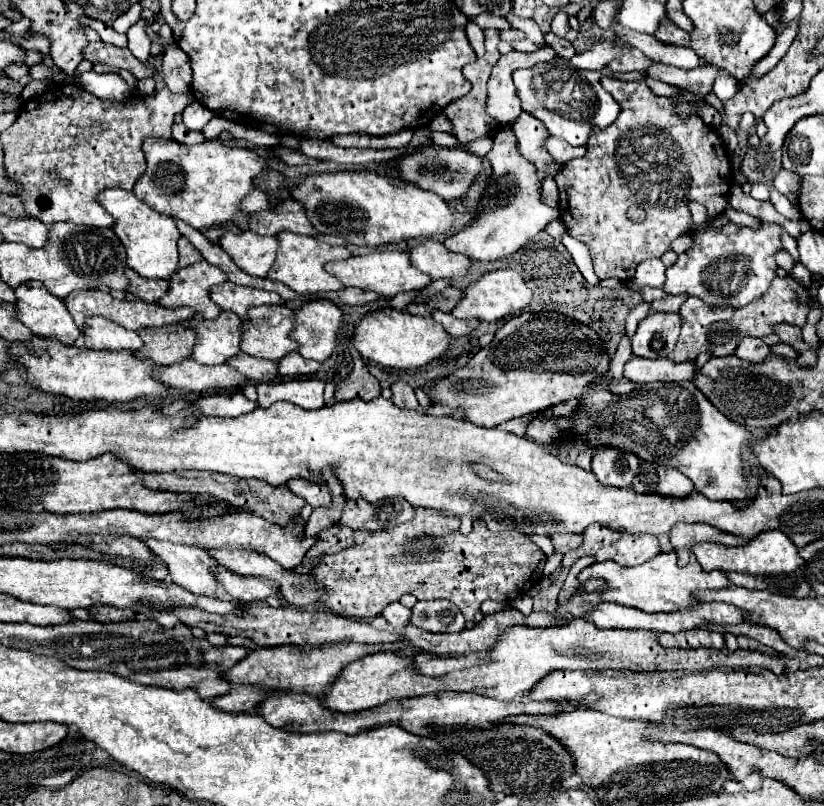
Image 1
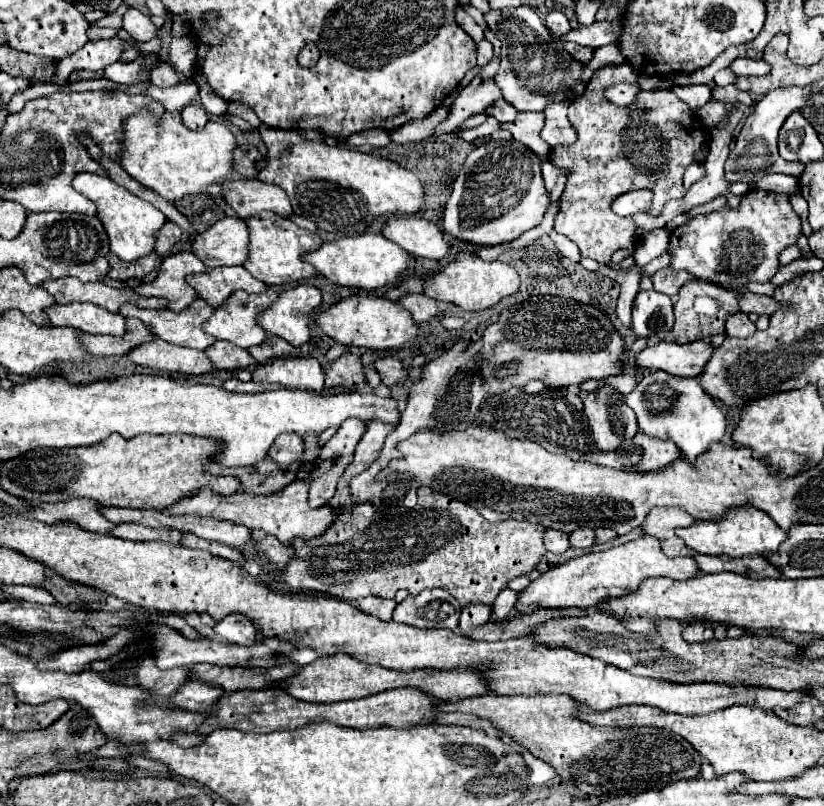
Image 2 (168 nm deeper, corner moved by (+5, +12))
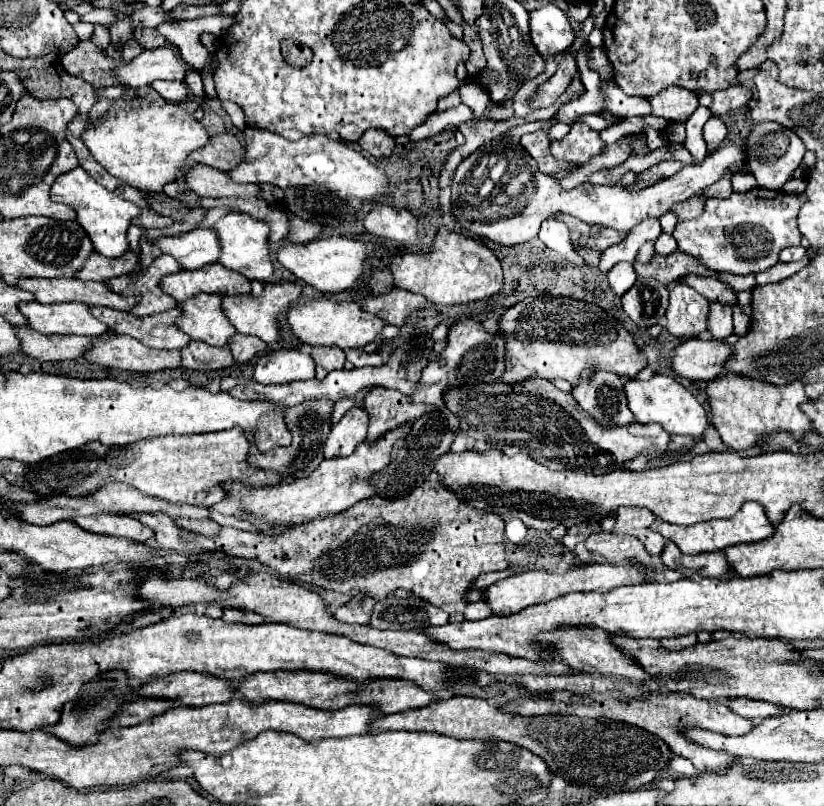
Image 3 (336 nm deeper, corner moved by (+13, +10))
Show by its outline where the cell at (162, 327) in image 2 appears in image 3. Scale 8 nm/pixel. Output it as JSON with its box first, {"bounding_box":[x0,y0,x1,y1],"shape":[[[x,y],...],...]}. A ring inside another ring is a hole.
{"bounding_box":[90,306,190,350],"shape":[[[90,306],[90,314],[106,324],[110,332],[132,336],[150,348],[182,350],[190,342],[190,336],[182,334],[182,330],[176,326],[176,318],[182,316],[178,308],[136,318],[128,312],[112,310],[106,306]]]}

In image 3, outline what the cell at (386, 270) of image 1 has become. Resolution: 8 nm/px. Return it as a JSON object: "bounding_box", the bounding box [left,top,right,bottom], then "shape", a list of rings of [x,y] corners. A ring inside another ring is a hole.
{"bounding_box":[276,238,366,292],"shape":[[[318,238],[306,244],[282,244],[276,250],[276,258],[286,270],[304,280],[308,286],[320,292],[342,292],[346,288],[352,288],[360,278],[366,248],[360,240],[352,238]]]}

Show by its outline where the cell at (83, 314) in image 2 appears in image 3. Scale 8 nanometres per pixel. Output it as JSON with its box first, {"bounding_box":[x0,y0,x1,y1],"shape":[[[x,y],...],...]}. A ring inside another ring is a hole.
{"bounding_box":[18,302,108,336],"shape":[[[20,302],[18,310],[28,318],[28,324],[42,334],[80,334],[100,336],[108,330],[106,324],[98,322],[86,304],[62,302],[62,304],[40,304]]]}

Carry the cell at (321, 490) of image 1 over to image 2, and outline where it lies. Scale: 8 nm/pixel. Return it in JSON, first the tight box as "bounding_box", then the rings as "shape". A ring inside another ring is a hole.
{"bounding_box":[268,434,304,470],"shape":[[[294,434],[278,436],[278,440],[274,440],[274,444],[268,450],[268,456],[274,462],[278,462],[282,470],[288,470],[302,454],[304,454],[304,440]]]}

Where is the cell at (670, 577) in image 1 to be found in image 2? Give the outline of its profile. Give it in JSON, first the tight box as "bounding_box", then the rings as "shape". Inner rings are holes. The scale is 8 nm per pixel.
{"bounding_box":[516,536,700,612],"shape":[[[644,536],[628,544],[620,544],[602,552],[590,552],[550,568],[540,578],[532,580],[526,590],[522,590],[516,602],[516,610],[532,612],[534,608],[568,608],[568,606],[578,606],[588,610],[588,608],[596,608],[604,600],[620,598],[636,592],[640,582],[644,582],[646,578],[668,576],[674,580],[686,580],[696,576],[698,572],[700,572],[698,564],[692,556],[670,558],[662,552],[658,538]]]}

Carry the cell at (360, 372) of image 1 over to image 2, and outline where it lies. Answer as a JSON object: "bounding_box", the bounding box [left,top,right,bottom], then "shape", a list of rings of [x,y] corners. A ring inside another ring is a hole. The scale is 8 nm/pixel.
{"bounding_box":[324,354,366,390],"shape":[[[342,354],[332,364],[324,368],[326,372],[326,388],[344,388],[344,390],[360,390],[366,386],[366,374],[362,360],[356,354]]]}

